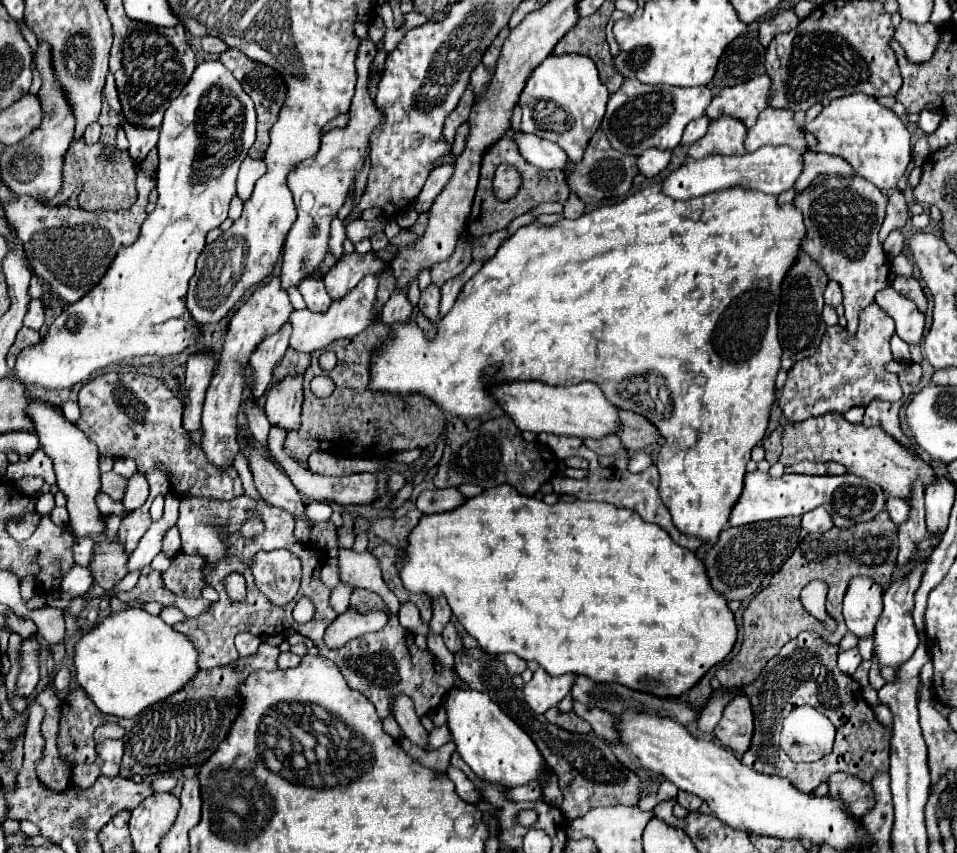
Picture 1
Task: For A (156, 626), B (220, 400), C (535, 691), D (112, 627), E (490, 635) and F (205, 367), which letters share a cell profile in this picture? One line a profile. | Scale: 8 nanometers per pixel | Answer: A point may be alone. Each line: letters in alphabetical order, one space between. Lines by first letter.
A D
B
C
E
F

